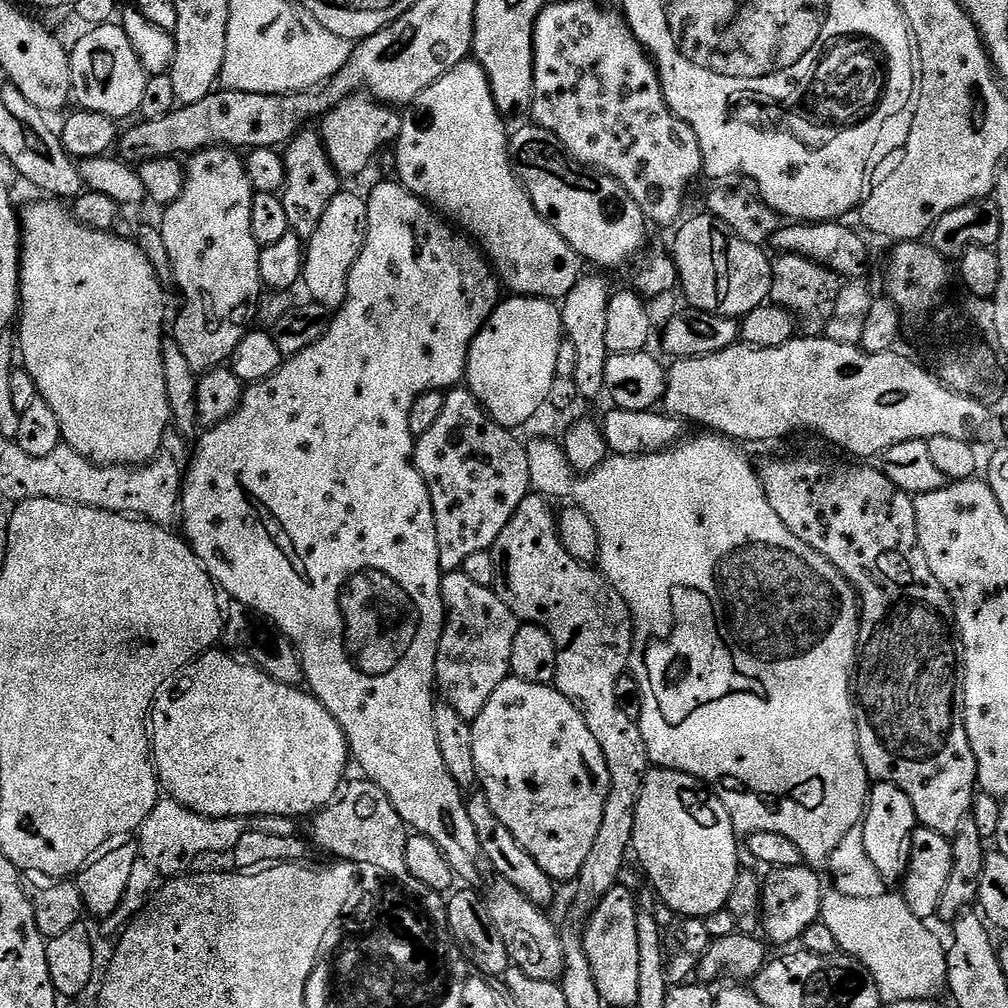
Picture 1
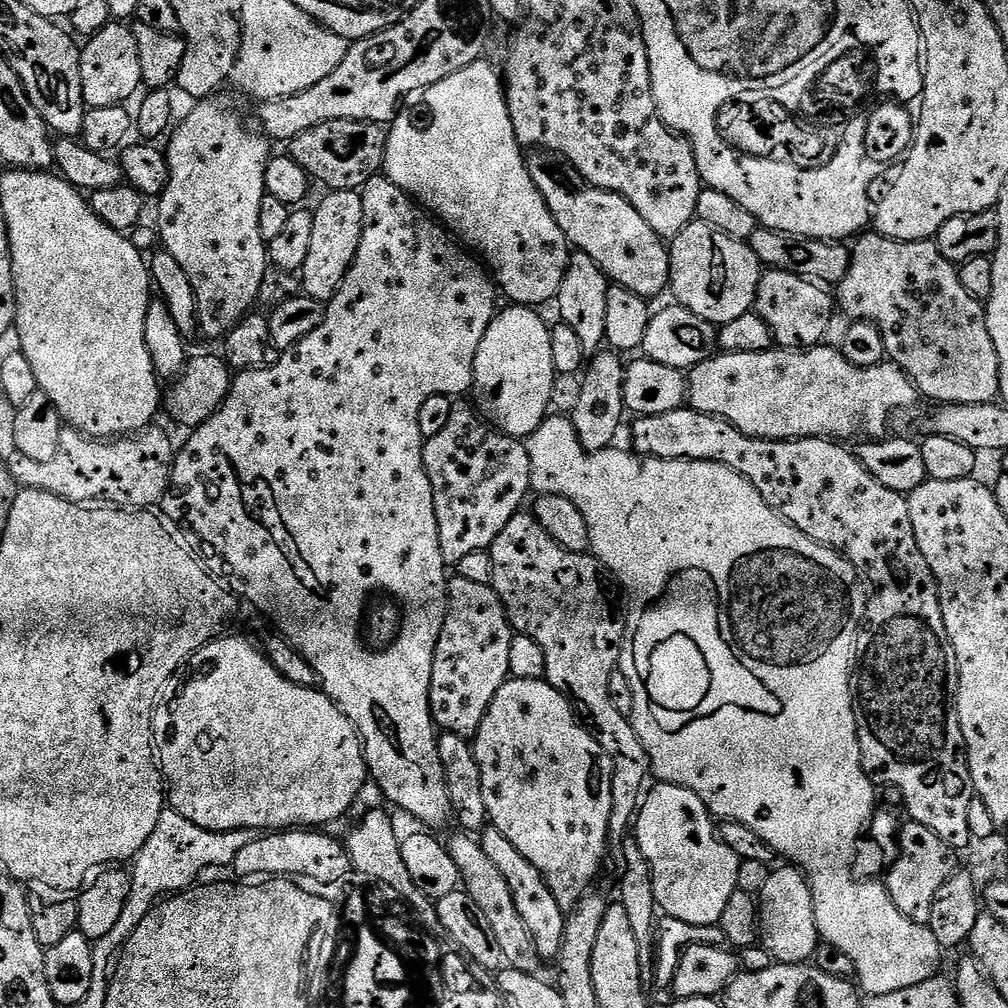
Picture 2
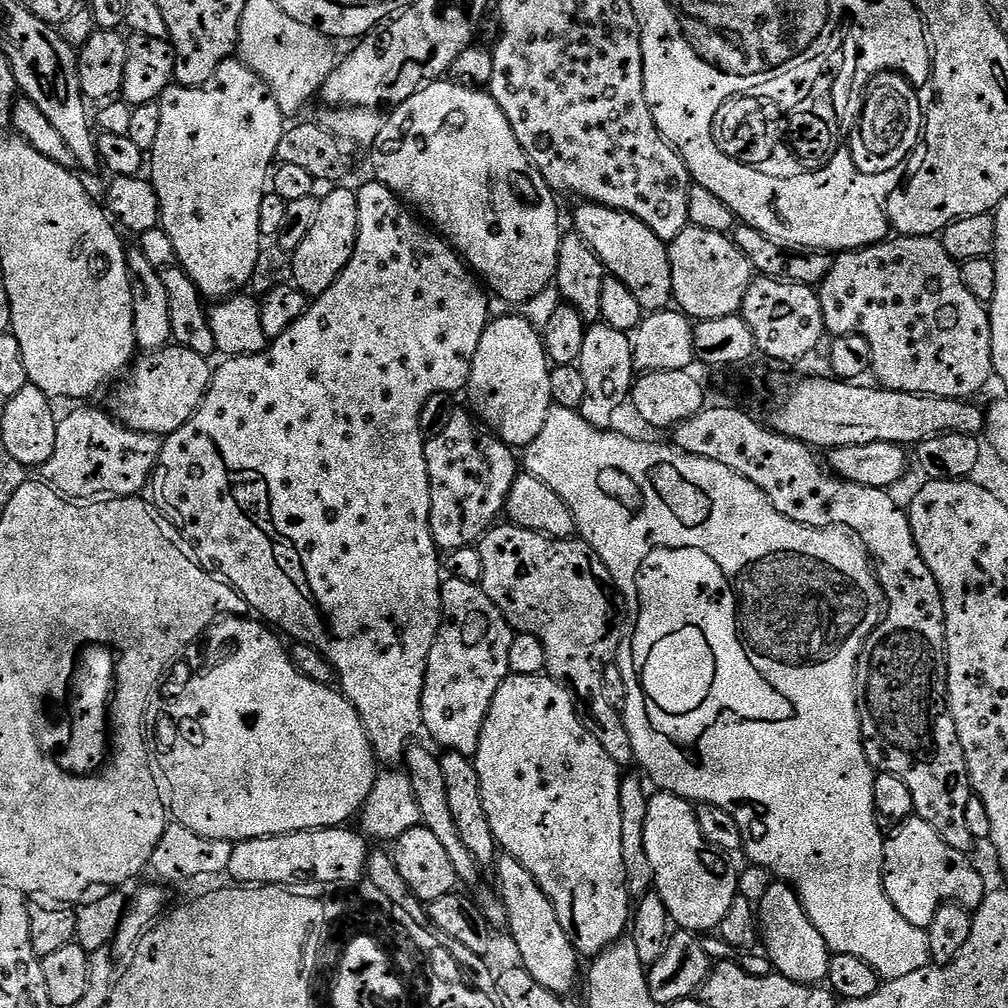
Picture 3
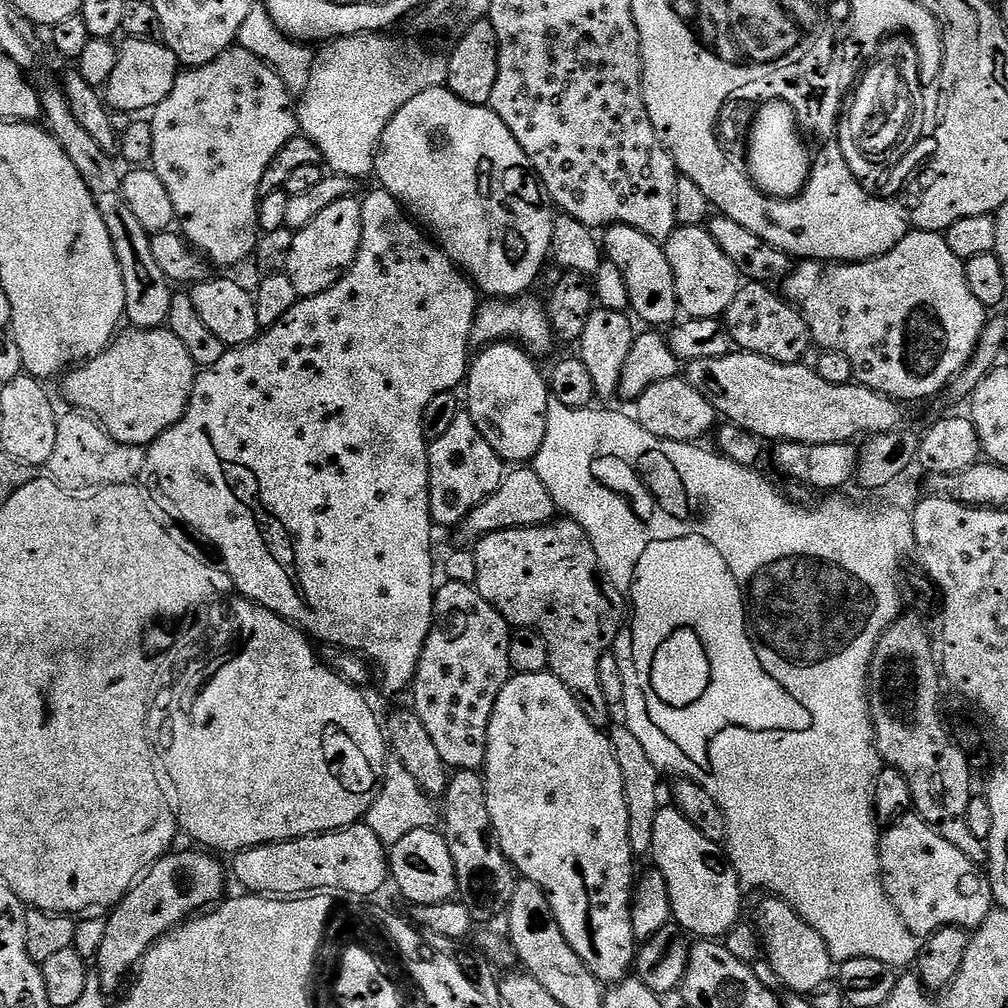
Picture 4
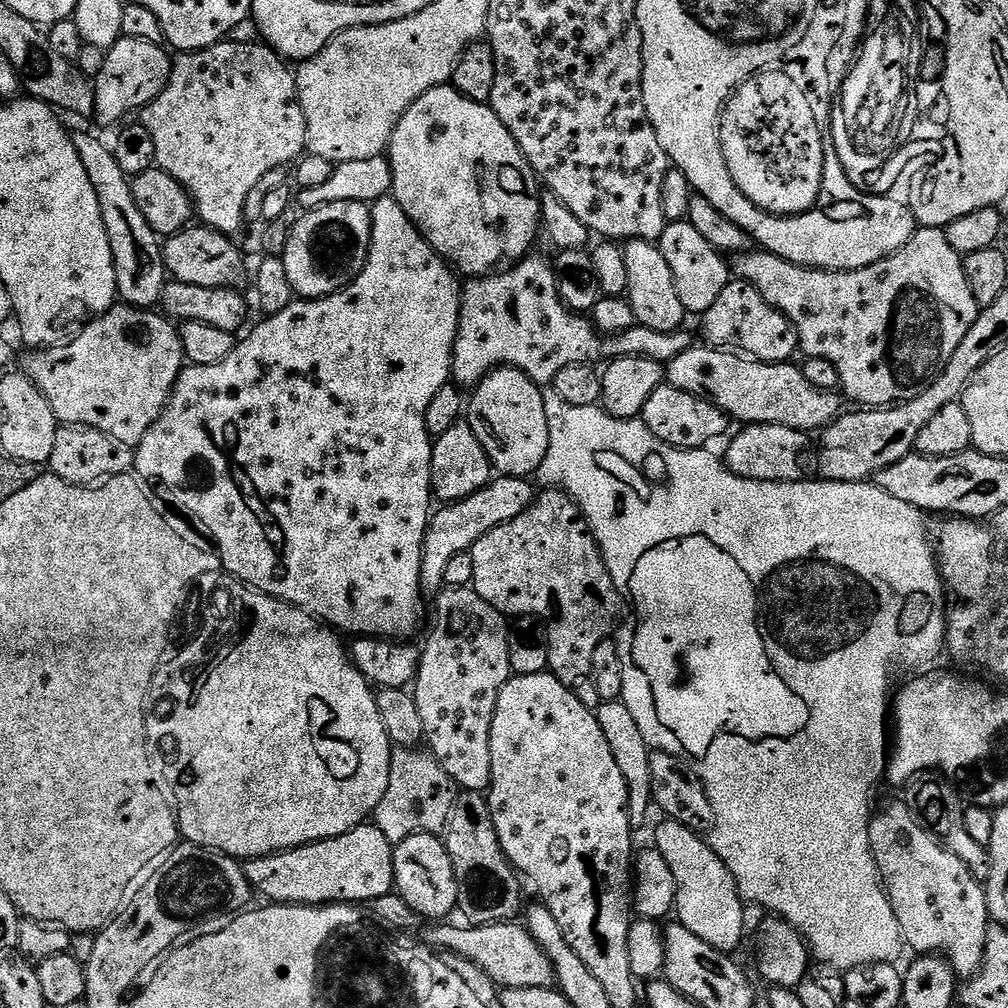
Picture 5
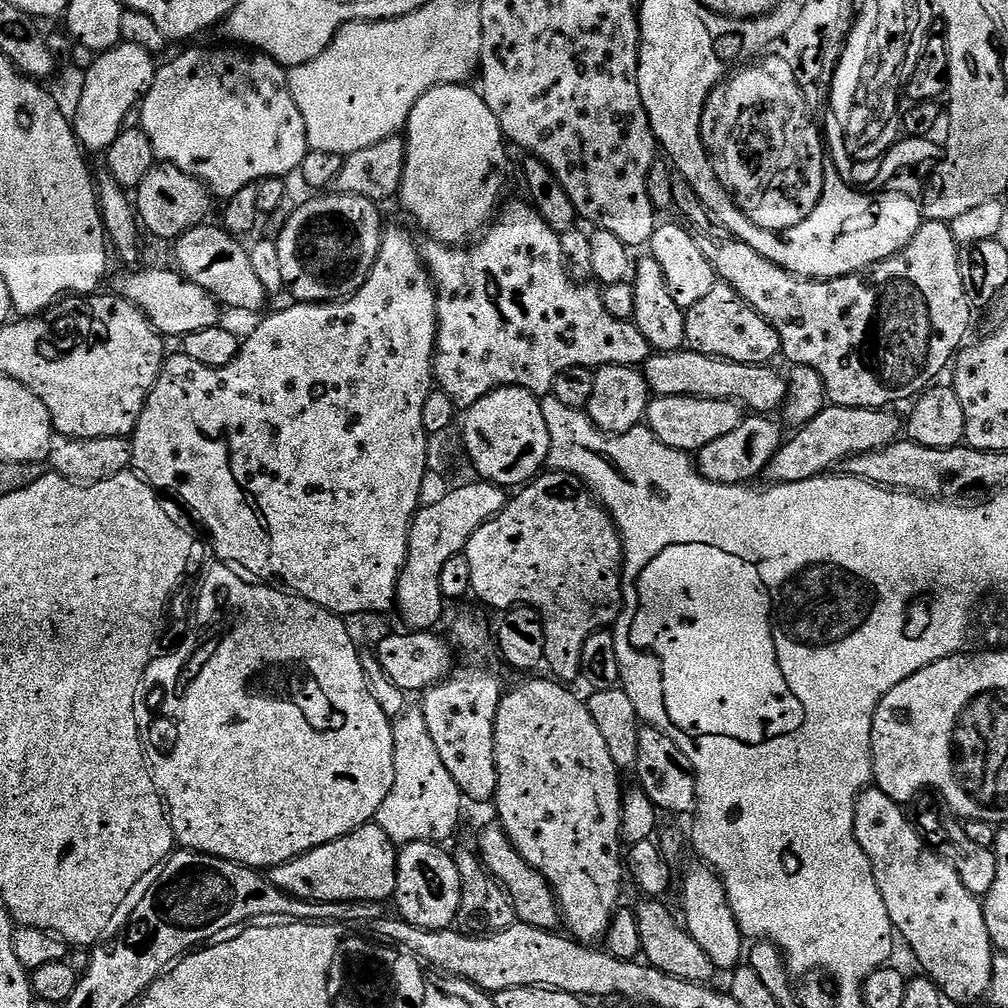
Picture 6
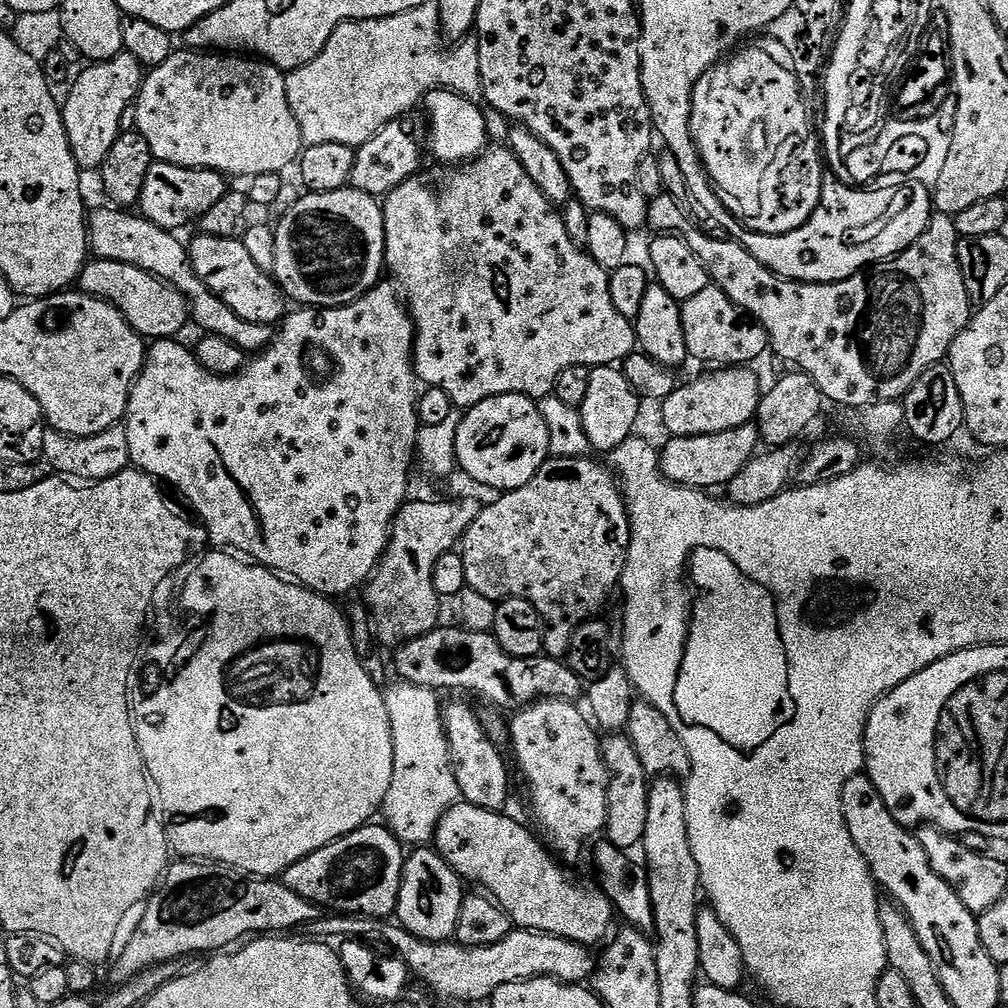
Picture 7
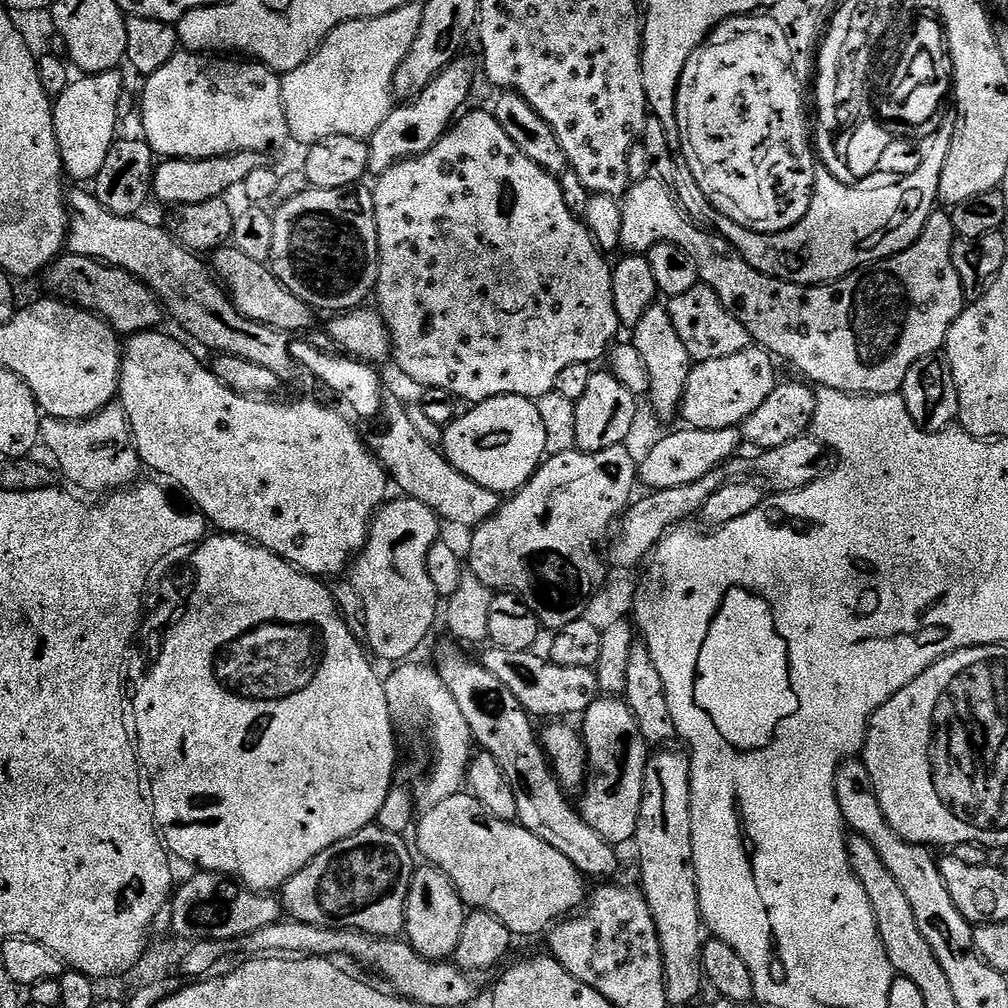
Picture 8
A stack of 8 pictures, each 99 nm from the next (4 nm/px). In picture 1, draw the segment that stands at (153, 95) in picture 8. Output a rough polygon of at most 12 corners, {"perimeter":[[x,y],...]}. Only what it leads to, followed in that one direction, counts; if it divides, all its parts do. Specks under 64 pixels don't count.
{"perimeter":[[227,146],[187,161],[158,220],[184,295],[176,345],[227,365],[262,295],[252,183]]}

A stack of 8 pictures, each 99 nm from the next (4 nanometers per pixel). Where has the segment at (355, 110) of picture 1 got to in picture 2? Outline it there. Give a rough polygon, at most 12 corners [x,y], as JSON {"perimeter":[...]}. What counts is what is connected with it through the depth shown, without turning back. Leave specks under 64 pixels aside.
{"perimeter":[[327,120],[286,152],[327,189],[357,191],[383,167],[388,133]]}

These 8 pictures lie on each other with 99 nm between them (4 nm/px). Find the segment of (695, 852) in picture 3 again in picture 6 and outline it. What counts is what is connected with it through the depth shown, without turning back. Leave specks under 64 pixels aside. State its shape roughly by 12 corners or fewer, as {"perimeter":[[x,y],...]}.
{"perimeter":[[685,874],[682,923],[717,970],[745,959],[746,938],[720,877]]}

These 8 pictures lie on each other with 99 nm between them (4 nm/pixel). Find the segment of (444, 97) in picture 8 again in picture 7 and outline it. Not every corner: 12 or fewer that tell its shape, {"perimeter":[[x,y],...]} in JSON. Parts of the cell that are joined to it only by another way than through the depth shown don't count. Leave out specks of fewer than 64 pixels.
{"perimeter":[[423,115],[356,149],[351,187],[383,198],[419,173]]}

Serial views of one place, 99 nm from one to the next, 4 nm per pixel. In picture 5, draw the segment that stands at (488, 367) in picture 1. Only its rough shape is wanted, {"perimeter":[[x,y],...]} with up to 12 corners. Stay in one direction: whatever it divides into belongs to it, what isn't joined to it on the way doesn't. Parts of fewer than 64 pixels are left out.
{"perimeter":[[495,368],[466,404],[493,469],[531,477],[548,458],[541,385]]}

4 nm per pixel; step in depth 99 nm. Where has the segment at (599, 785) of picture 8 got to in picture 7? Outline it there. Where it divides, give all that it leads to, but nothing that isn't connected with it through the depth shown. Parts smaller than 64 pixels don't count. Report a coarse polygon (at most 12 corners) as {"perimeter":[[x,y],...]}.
{"perimeter":[[627,735],[603,737],[606,838],[625,850],[646,834],[650,777]]}

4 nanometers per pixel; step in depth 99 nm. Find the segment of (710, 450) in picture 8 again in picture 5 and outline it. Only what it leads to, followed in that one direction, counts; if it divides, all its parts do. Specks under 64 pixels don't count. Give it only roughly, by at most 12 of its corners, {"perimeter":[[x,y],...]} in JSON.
{"perimeter":[[750,424],[722,452],[728,471],[805,479],[809,433]]}

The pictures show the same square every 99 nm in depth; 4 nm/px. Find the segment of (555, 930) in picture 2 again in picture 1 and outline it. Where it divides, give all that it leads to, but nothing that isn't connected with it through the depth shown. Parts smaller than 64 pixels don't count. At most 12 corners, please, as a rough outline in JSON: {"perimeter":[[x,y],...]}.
{"perimeter":[[483,795],[466,803],[480,854],[540,909],[556,896]]}

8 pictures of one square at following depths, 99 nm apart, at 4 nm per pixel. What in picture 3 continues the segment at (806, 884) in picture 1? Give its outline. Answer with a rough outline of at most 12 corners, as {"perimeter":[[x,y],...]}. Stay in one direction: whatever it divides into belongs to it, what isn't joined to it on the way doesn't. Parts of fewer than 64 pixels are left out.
{"perimeter":[[773,881],[757,905],[773,969],[799,984],[828,977],[832,954],[803,899]]}

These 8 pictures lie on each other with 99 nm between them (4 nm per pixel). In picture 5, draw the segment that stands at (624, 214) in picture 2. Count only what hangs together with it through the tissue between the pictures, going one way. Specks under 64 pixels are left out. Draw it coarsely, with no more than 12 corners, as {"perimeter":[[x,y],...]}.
{"perimeter":[[651,240],[623,245],[626,299],[641,328],[679,332],[674,274]]}

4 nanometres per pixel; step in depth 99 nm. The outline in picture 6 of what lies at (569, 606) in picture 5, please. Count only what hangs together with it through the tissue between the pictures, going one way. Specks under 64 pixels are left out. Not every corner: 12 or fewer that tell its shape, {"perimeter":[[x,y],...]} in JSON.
{"perimeter":[[574,474],[470,538],[471,595],[527,606],[560,682],[616,623],[624,544]]}

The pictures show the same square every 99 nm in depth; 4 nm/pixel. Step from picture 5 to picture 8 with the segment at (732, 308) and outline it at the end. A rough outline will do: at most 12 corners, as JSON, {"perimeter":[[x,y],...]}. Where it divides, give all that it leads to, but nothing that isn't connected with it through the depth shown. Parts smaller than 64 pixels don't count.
{"perimeter":[[702,282],[666,307],[693,362],[753,347]]}

